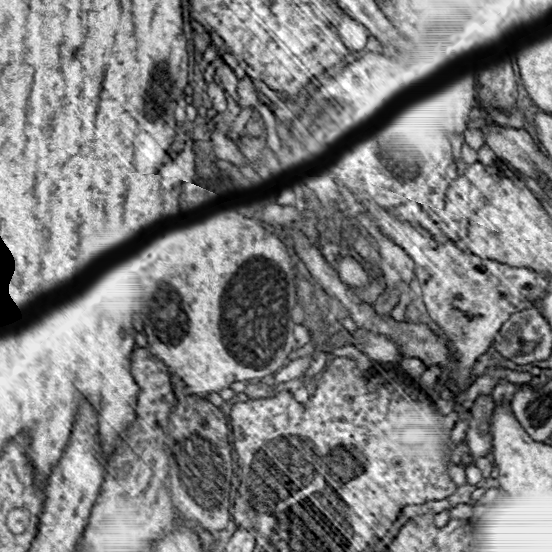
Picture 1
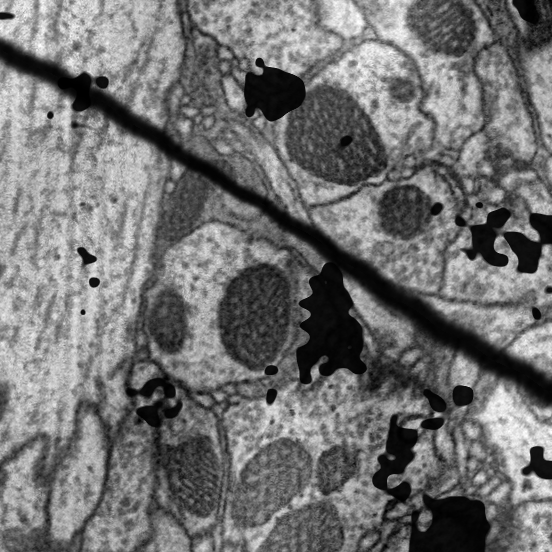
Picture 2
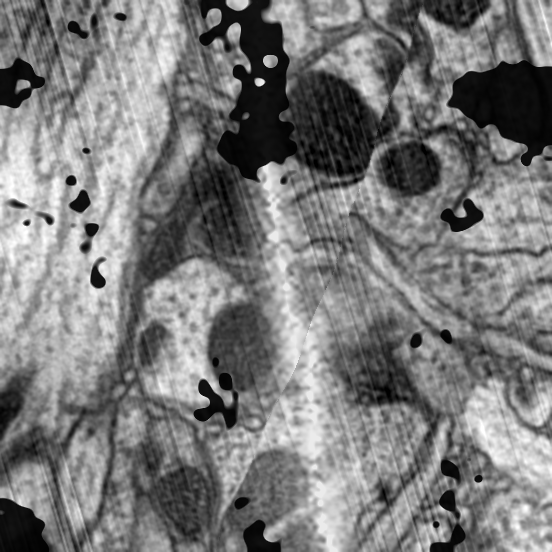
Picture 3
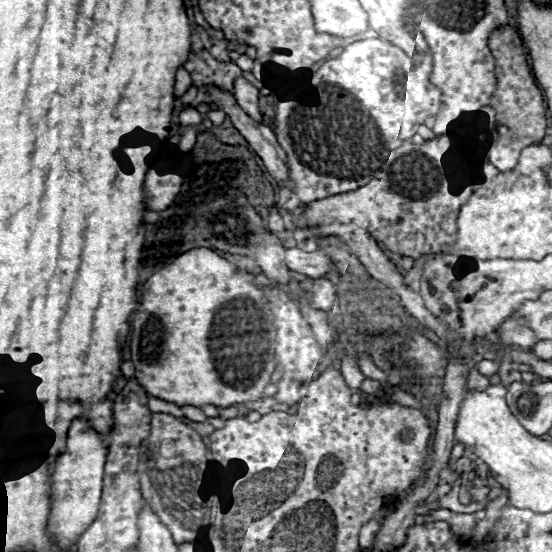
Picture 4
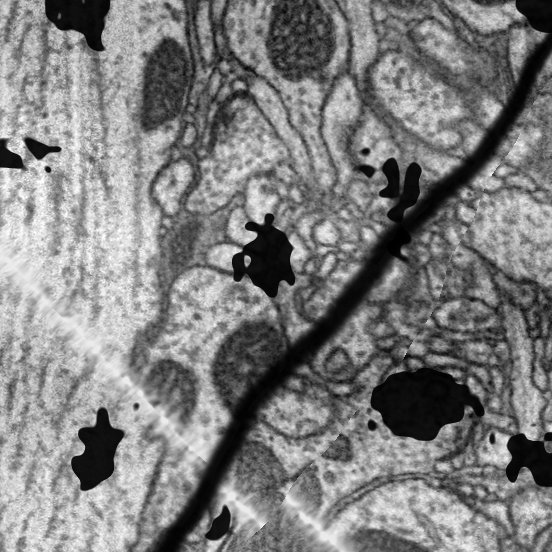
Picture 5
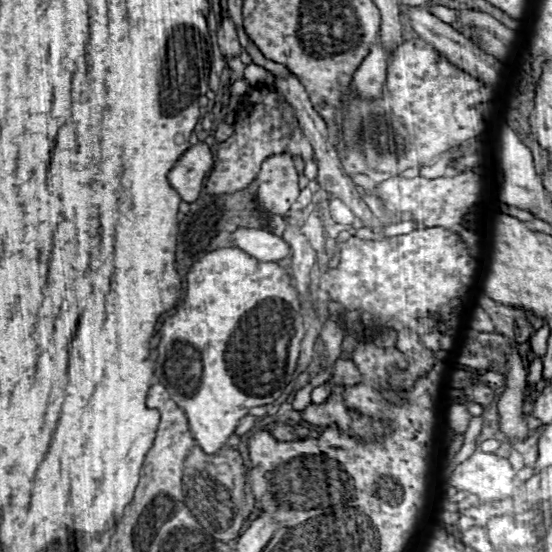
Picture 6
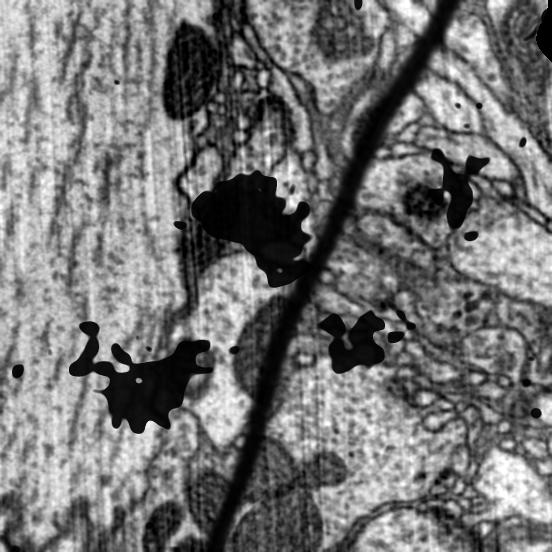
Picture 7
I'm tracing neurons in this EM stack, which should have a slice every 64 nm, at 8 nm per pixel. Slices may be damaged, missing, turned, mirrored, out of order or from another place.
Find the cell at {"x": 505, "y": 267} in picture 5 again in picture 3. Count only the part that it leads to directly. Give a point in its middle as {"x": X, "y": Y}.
{"x": 513, "y": 209}

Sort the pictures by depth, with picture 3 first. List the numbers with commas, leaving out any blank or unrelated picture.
3, 4, 2, 1, 7, 6, 5

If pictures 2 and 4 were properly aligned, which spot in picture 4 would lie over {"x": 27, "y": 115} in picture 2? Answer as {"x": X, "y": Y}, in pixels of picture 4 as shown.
{"x": 10, "y": 152}

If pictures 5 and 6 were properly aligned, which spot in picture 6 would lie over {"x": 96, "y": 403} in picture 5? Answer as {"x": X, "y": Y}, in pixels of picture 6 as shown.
{"x": 101, "y": 375}

